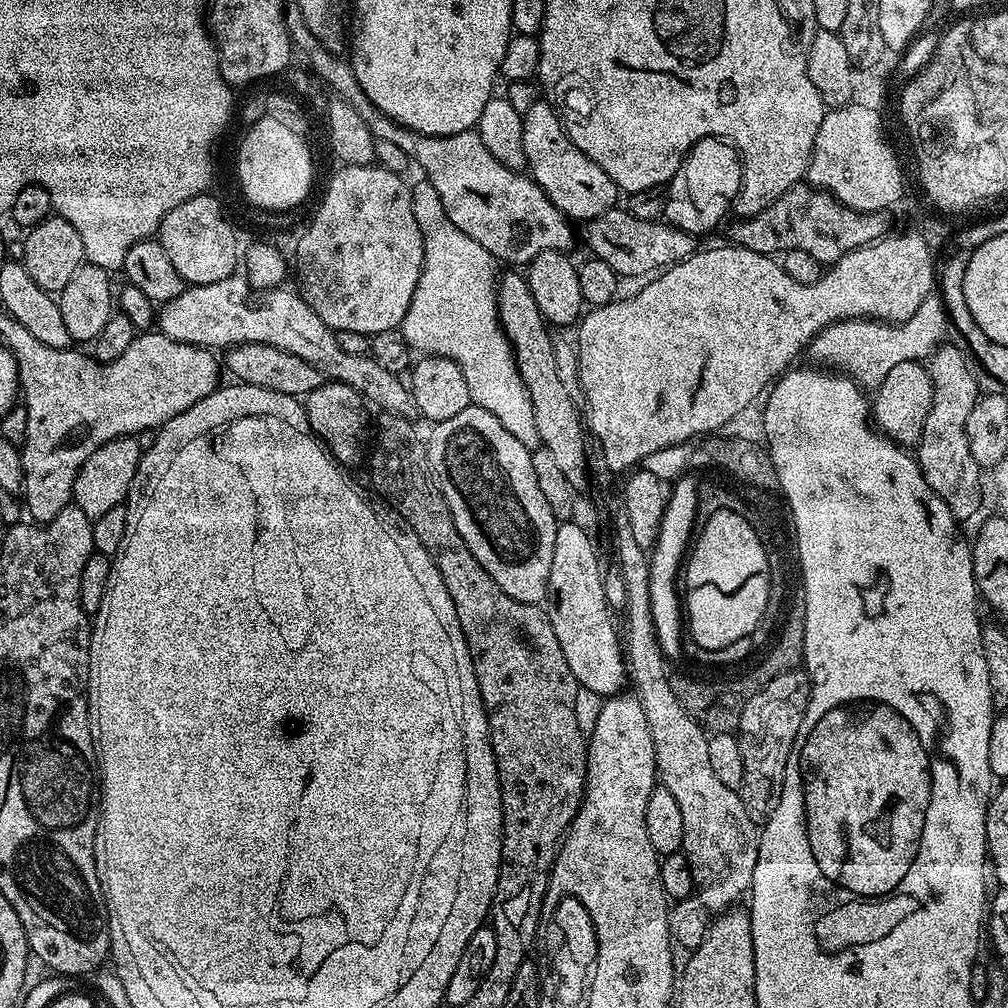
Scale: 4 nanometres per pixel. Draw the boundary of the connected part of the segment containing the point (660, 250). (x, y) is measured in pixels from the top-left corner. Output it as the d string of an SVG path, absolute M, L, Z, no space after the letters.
M620 206L602 212L598 218L587 221L583 228L584 244L592 251L589 253L595 259L606 262L621 278L644 275L647 277L657 270L670 268L668 260L677 264L692 255L698 248L697 237L692 234L659 220L642 222Z

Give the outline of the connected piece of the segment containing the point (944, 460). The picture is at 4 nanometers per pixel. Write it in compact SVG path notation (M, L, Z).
M941 346L932 353L927 365L934 386L934 398L930 414L926 414L926 426L920 435L918 459L920 469L928 485L950 506L957 521L965 522L980 508L980 476L982 469L970 454L970 442L966 442L966 418L974 410L978 399L976 380L968 369L969 357L956 348Z

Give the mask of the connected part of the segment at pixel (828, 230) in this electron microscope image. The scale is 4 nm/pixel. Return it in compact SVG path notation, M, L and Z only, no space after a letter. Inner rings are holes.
M801 182L786 190L786 194L766 206L766 210L737 221L738 230L730 230L730 238L738 238L738 246L745 248L746 242L752 242L752 232L772 232L768 234L768 240L776 244L792 244L792 250L806 250L806 254L811 254L822 266L831 266L846 253L889 235L888 215L887 211L859 212L846 208L829 192Z

